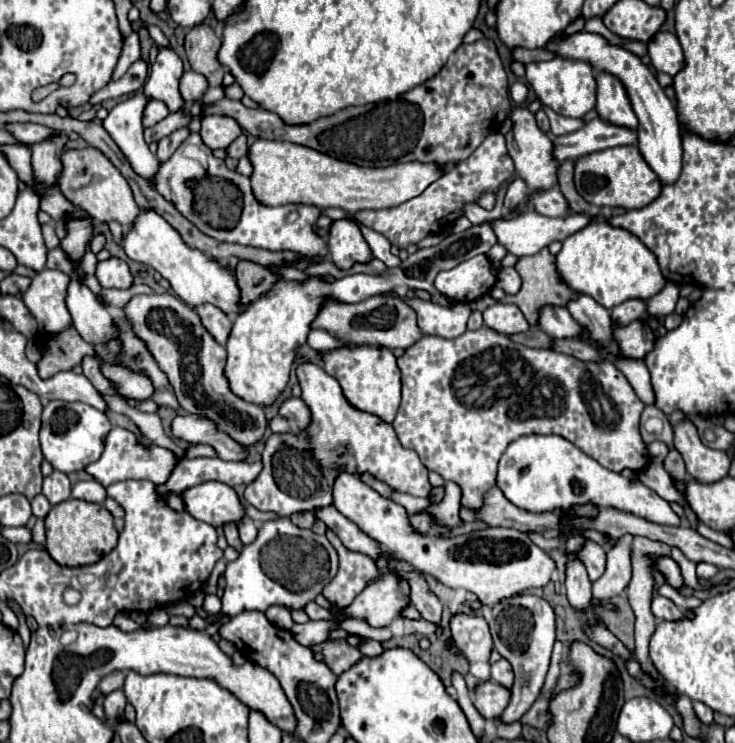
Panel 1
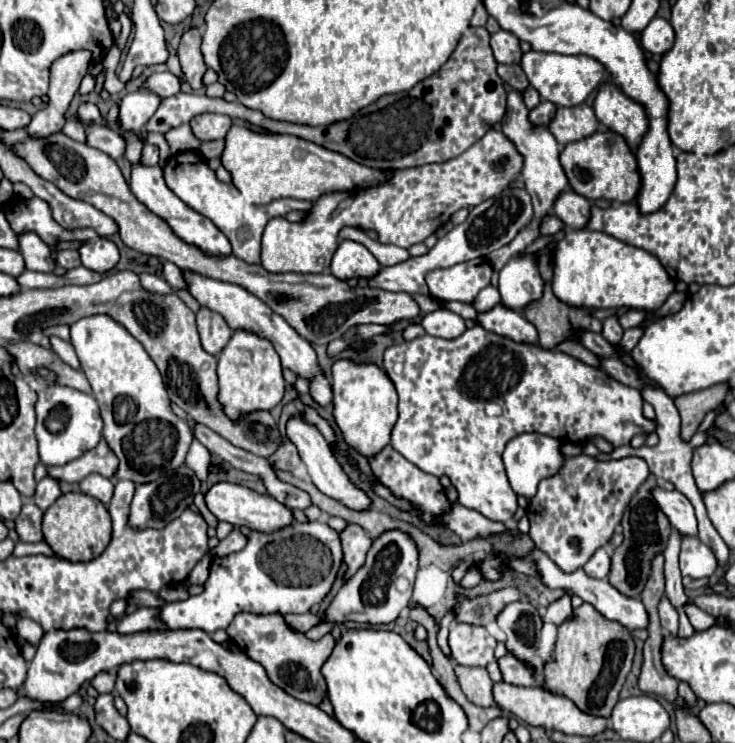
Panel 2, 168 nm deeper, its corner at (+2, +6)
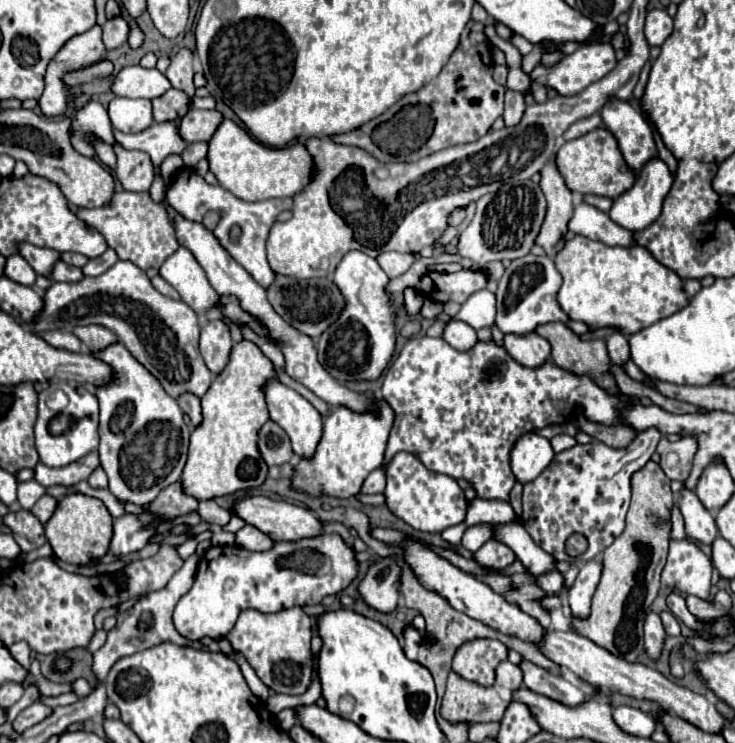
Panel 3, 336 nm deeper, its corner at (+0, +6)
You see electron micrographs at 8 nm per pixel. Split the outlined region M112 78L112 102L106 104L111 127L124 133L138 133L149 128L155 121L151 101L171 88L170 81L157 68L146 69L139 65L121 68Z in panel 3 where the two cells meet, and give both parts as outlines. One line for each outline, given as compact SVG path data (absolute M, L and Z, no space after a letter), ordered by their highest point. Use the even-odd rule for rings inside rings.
M139 65L121 68L112 78L112 96L115 97L152 101L172 86L157 68L146 69Z
M112 96L107 112L113 129L124 133L138 133L154 123L153 106L148 99Z

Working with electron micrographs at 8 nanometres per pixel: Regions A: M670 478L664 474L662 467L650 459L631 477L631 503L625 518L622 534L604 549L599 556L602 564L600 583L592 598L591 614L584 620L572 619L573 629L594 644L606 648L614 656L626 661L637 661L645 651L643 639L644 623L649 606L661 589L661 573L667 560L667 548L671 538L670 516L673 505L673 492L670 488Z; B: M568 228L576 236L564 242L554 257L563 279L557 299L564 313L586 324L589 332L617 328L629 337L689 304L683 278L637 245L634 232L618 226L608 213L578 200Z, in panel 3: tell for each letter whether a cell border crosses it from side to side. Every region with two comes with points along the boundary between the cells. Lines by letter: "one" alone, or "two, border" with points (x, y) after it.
A: one
B: two, border (576, 235), (584, 235), (608, 245), (623, 247), (636, 245)

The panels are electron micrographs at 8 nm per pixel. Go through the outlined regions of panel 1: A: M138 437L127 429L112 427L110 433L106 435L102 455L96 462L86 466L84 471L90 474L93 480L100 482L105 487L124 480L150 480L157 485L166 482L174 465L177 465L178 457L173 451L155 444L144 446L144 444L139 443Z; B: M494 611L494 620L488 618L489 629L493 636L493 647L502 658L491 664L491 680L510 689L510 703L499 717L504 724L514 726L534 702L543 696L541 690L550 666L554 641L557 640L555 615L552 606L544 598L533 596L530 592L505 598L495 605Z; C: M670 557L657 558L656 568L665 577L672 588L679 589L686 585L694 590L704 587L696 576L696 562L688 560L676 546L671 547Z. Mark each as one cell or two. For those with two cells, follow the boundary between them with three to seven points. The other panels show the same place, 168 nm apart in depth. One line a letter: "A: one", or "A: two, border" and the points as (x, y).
A: one
B: two, border (502, 657), (512, 668), (514, 677), (510, 689)
C: two, border (670, 556), (678, 565), (684, 584)

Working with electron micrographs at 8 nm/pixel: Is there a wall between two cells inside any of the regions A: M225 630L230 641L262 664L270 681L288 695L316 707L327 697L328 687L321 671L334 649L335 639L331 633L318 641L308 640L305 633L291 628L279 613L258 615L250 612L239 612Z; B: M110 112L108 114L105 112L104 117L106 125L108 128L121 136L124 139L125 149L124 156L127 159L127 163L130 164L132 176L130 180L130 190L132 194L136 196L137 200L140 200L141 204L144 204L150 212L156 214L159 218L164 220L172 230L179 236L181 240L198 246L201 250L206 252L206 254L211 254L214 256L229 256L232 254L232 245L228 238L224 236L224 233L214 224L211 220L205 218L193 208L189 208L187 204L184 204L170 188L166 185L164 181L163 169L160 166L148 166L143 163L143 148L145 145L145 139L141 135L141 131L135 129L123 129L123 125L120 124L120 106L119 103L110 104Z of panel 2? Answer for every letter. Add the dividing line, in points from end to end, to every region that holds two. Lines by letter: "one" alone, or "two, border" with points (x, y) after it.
A: one
B: one

